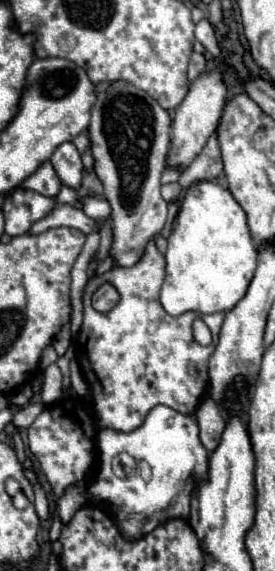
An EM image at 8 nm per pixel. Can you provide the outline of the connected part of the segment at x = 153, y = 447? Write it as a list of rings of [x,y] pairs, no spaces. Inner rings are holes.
[[[156,405],[142,427],[130,433],[116,429],[100,429],[96,435],[98,467],[94,479],[88,483],[88,501],[96,505],[110,505],[114,521],[126,539],[138,539],[150,533],[158,523],[170,517],[188,519],[190,493],[196,481],[206,479],[208,451],[198,437],[198,421],[194,413],[178,413],[166,405]],[[118,453],[128,453],[136,461],[146,461],[152,469],[150,479],[118,479],[112,477],[110,461]]]

